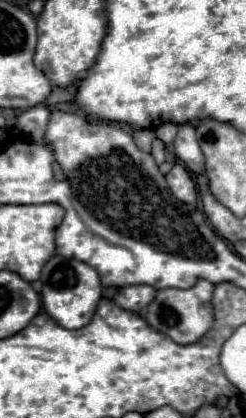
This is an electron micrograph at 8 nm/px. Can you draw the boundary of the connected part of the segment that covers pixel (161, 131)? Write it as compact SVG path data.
M164 123L164 125L160 125L154 133L156 133L156 137L158 137L164 145L170 145L170 143L174 141L174 137L176 137L176 125Z

